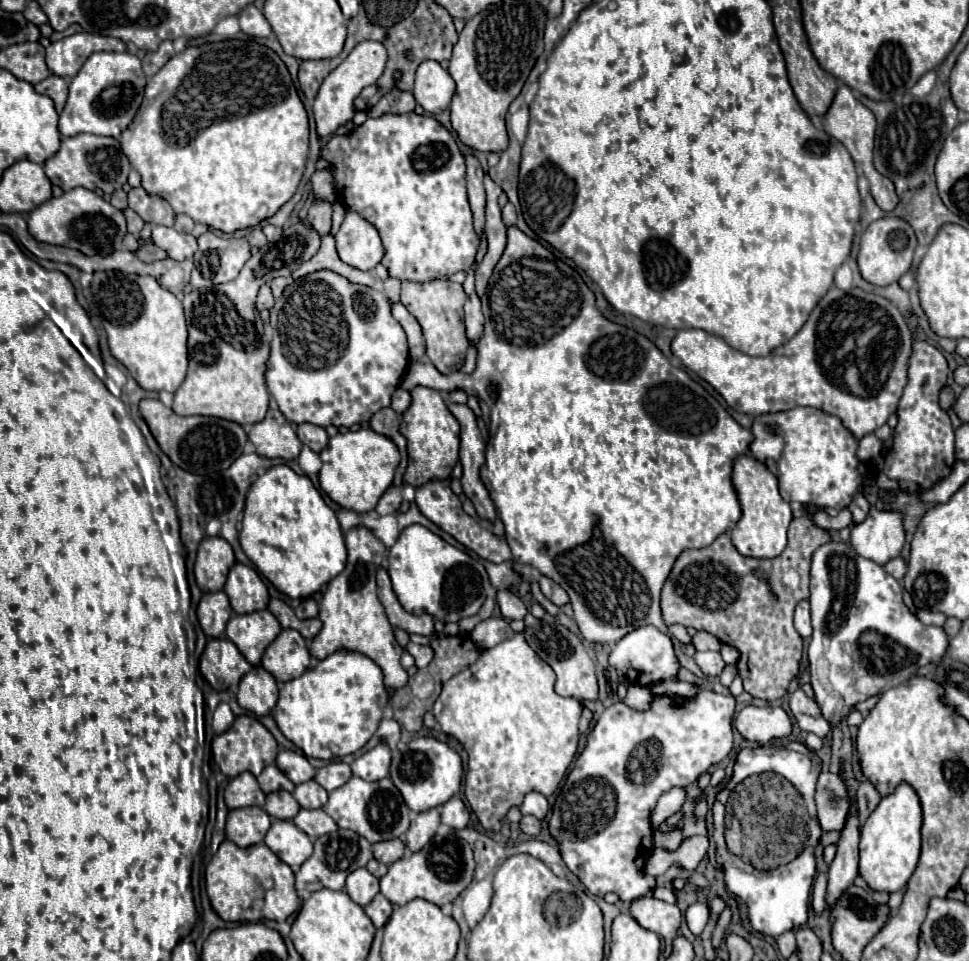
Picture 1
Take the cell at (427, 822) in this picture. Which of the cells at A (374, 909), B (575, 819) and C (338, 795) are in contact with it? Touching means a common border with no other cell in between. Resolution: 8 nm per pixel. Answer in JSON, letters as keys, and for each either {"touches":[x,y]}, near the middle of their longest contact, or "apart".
{"A":"apart","B":"apart","C":{"touches":[408,826]}}

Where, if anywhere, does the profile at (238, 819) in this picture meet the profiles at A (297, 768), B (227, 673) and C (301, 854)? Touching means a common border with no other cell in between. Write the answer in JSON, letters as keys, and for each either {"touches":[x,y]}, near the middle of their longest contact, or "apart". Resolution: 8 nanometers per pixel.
{"A":"apart","B":"apart","C":{"touches":[267,830]}}

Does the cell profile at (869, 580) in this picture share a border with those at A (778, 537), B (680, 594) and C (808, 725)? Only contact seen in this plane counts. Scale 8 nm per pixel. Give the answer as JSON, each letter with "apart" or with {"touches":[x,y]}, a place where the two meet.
{"A":"apart","B":{"touches":[810,567]},"C":{"touches":[821,711]}}

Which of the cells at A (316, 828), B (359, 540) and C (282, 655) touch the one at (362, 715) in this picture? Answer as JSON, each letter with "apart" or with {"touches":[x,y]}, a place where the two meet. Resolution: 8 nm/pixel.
{"A":"apart","B":{"touches":[363,654]},"C":{"touches":[299,675]}}

